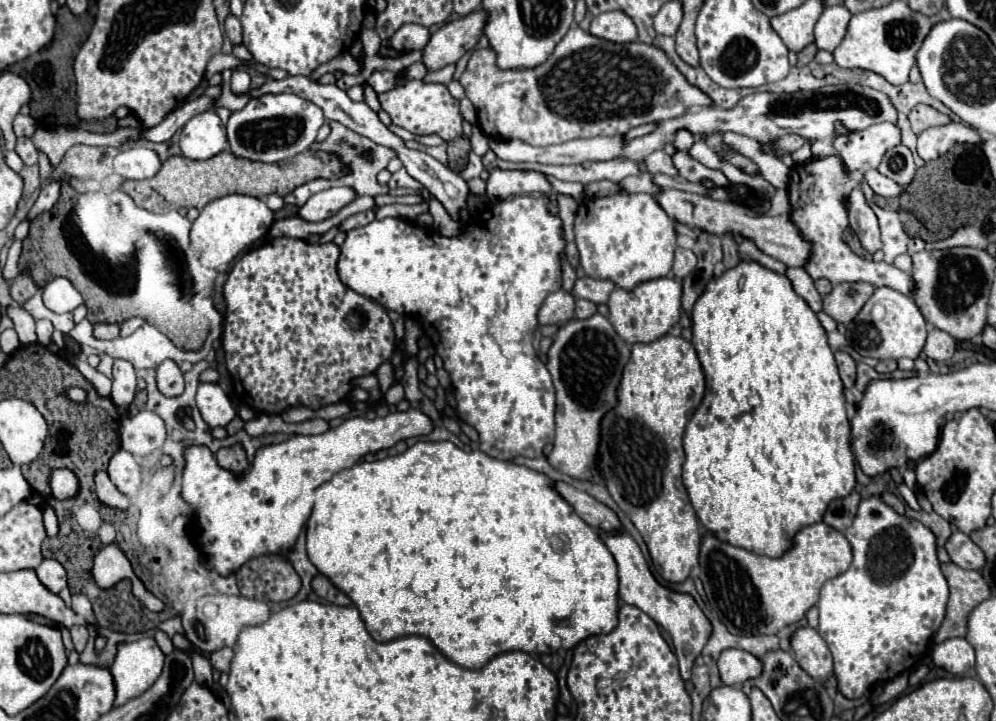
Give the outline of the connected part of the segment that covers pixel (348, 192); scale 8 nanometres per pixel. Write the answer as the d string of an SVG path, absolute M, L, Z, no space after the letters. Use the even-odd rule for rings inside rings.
M332 187L326 191L320 191L312 195L300 209L298 217L310 223L322 221L332 217L338 209L342 209L346 203L350 203L356 197L356 193L350 187Z

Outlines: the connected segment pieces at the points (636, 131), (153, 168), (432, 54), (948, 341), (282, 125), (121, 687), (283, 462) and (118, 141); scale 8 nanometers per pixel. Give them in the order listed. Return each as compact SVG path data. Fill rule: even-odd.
M648 123L648 125L634 127L634 129L630 129L626 135L622 135L622 139L624 139L624 143L628 143L628 141L632 141L632 139L636 139L636 137L642 137L642 135L652 133L656 127L658 127L658 123Z
M134 147L114 157L114 171L124 179L150 179L162 167L156 151L146 147Z
M478 9L436 29L422 51L422 63L426 65L426 69L438 71L450 63L456 63L466 51L470 51L478 43L484 23L486 13Z
M940 329L928 331L928 339L924 345L924 355L928 359L938 361L938 363L948 361L948 359L952 359L954 351L956 351L956 341L948 333L944 333Z
M266 93L262 97L250 99L248 105L240 111L234 111L226 123L228 141L234 155L262 161L262 163L278 163L282 159L294 157L306 151L314 139L318 129L324 125L324 113L318 105L308 99L302 99L294 93Z
M144 637L132 643L118 645L116 659L110 667L116 685L116 703L122 705L128 699L142 695L160 677L164 665L164 653L152 637Z
M408 409L404 413L390 413L386 417L376 417L376 419L364 419L364 417L352 417L346 419L342 425L336 429L330 429L322 435L294 435L284 443L270 445L258 449L254 457L254 465L250 471L246 471L240 479L218 467L216 459L212 457L210 449L206 447L186 447L184 457L186 457L186 469L182 475L182 497L198 507L198 517L192 521L192 541L200 545L200 551L212 559L214 569L220 575L228 575L230 571L238 571L246 561L266 555L266 553L280 553L288 547L294 545L302 525L308 521L312 513L312 495L314 491L330 481L330 477L342 469L352 467L356 461L360 461L368 453L376 453L382 449L390 449L398 441L410 439L410 437L422 437L428 435L434 429L432 419L422 413L420 409Z
M58 127L58 129L38 129L32 137L36 149L46 153L52 167L56 167L62 161L64 153L76 143L118 147L128 139L138 139L138 129L118 129L108 135L98 135L98 133L84 131L80 127Z

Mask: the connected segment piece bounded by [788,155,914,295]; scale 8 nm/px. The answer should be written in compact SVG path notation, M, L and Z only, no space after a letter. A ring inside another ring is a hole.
M812 157L808 163L794 165L790 169L788 197L790 197L790 221L802 233L802 239L810 243L810 257L804 265L804 271L812 279L828 279L832 285L836 283L870 283L874 287L892 287L904 295L910 295L914 281L910 281L910 273L888 265L886 261L874 263L858 257L848 249L842 241L842 233L848 227L848 199L852 189L860 187L864 175L860 171L848 171L840 157Z

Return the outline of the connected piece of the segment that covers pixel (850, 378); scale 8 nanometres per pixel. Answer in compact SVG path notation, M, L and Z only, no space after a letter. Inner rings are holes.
M836 351L834 357L836 357L838 371L840 371L840 379L842 379L844 387L850 389L854 385L854 379L856 379L856 363L848 353L842 353L842 351Z

